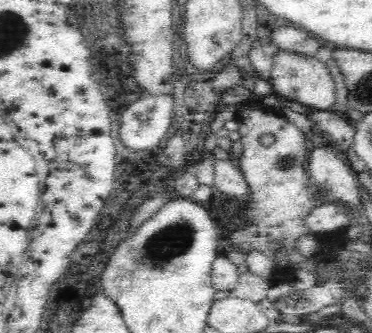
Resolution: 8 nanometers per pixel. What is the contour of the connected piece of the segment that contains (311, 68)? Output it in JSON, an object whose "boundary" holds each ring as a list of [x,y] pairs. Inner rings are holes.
{"boundary":[[[278,48],[274,54],[274,66],[272,76],[269,82],[272,84],[272,93],[278,96],[284,96],[283,99],[295,100],[312,106],[316,110],[330,110],[336,102],[336,82],[330,75],[323,60],[316,60],[314,56],[304,56],[292,48]]]}

